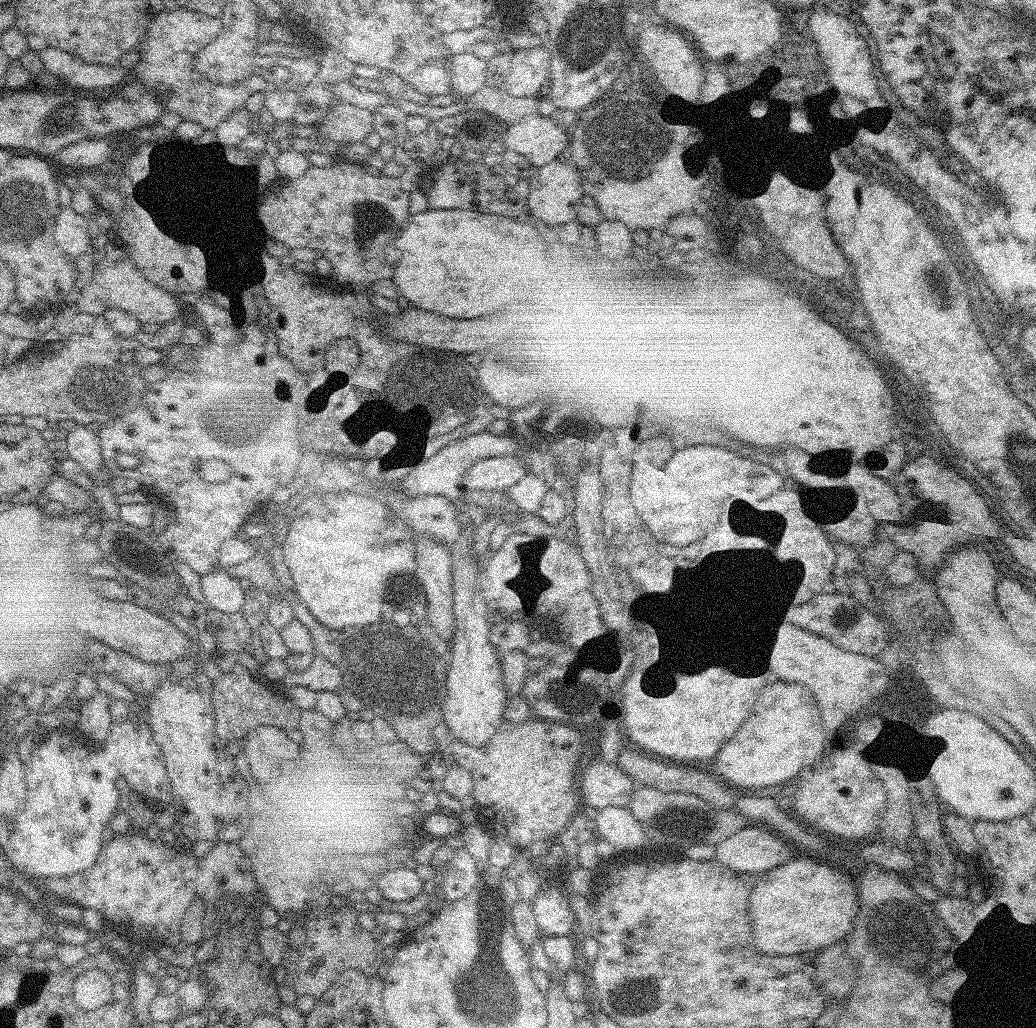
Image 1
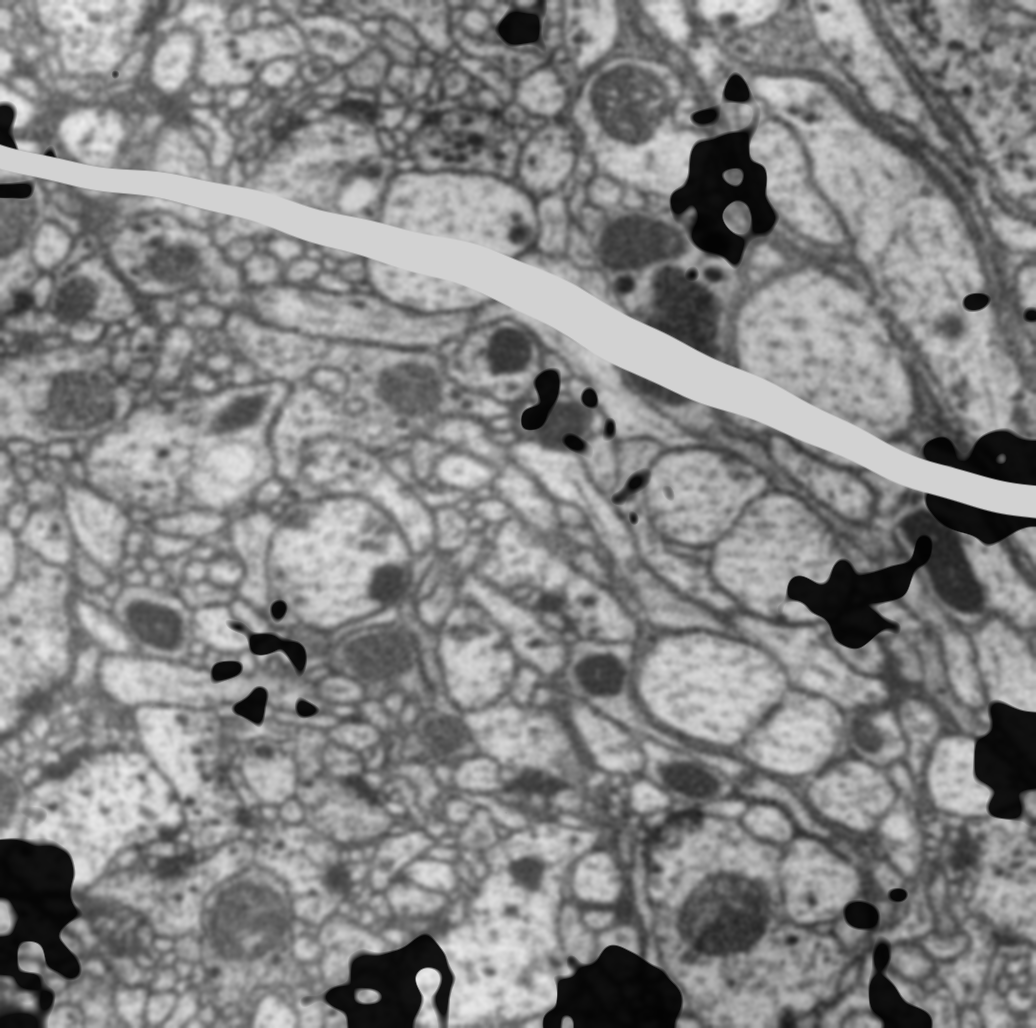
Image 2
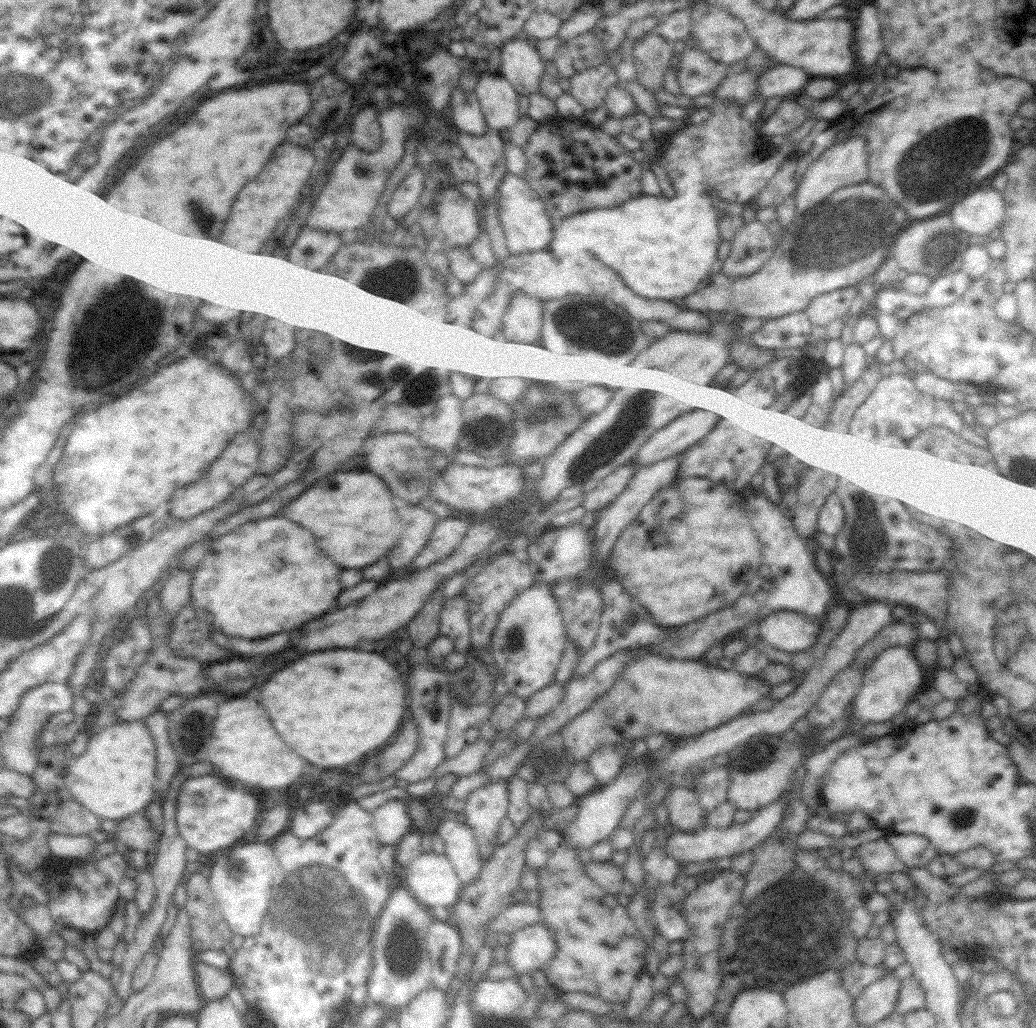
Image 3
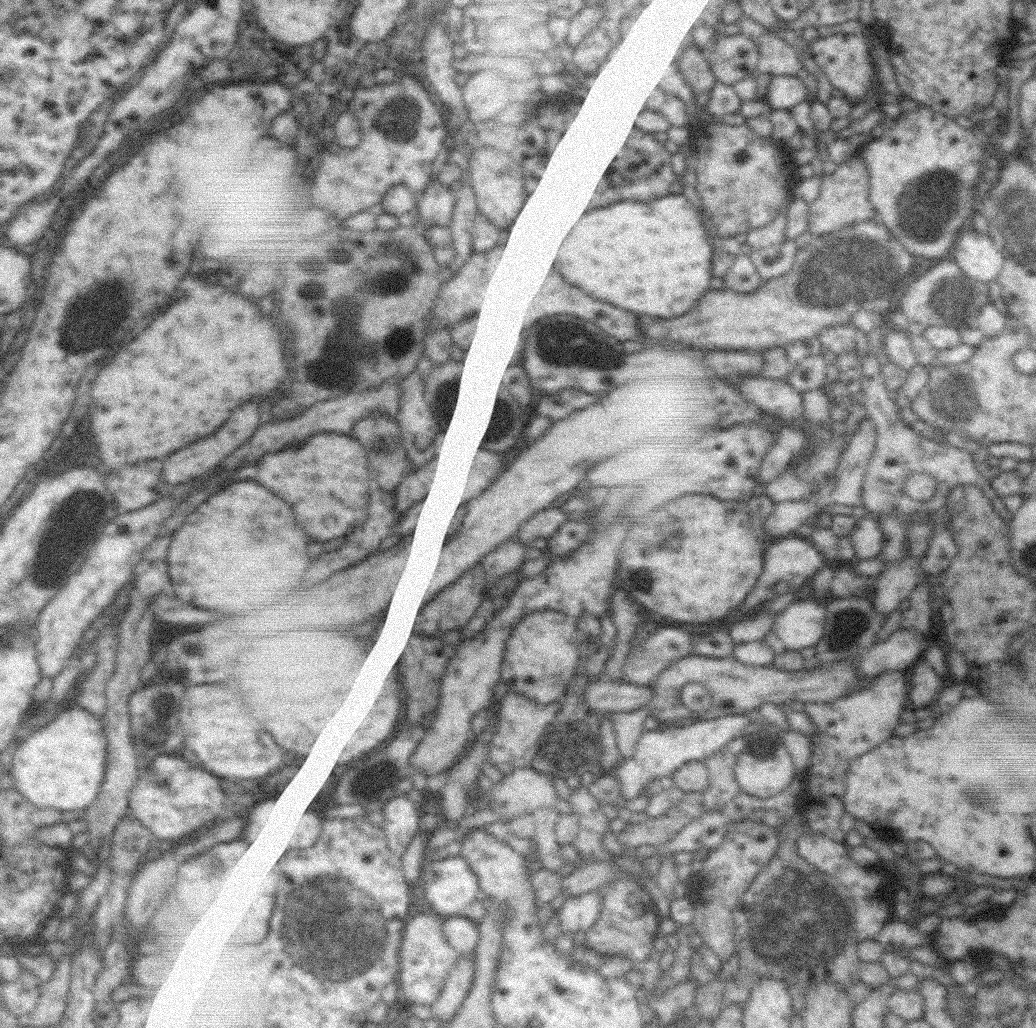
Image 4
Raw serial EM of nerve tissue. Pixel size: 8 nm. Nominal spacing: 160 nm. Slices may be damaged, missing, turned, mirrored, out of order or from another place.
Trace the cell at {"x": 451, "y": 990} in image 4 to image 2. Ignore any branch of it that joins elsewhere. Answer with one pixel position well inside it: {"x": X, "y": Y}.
{"x": 578, "y": 942}

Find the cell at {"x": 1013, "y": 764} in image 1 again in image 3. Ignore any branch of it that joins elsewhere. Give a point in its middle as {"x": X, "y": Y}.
{"x": 116, "y": 780}

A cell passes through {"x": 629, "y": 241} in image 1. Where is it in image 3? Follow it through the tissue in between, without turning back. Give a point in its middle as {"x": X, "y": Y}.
{"x": 458, "y": 220}

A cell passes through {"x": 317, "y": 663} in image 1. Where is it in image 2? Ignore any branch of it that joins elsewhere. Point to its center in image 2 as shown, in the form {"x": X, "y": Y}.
{"x": 343, "y": 690}

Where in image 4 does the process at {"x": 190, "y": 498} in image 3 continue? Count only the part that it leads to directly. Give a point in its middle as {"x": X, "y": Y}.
{"x": 191, "y": 462}

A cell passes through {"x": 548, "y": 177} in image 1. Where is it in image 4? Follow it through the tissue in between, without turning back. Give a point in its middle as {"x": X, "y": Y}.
{"x": 500, "y": 191}

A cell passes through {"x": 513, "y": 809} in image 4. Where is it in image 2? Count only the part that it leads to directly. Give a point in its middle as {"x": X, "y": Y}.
{"x": 476, "y": 775}

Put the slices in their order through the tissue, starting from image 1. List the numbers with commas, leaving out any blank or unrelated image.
1, 2, 4, 3

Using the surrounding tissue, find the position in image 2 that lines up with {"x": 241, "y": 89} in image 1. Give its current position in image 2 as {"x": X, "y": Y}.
{"x": 250, "y": 59}

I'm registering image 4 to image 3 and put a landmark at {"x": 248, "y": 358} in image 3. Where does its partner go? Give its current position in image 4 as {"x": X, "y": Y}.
{"x": 251, "y": 300}

